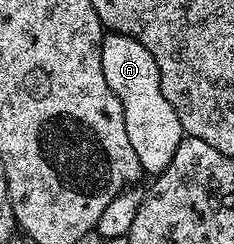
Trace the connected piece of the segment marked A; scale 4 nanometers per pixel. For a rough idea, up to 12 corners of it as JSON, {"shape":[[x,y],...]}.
{"shape":[[117,32],[102,74],[141,169],[164,172],[186,133],[154,54]]}

